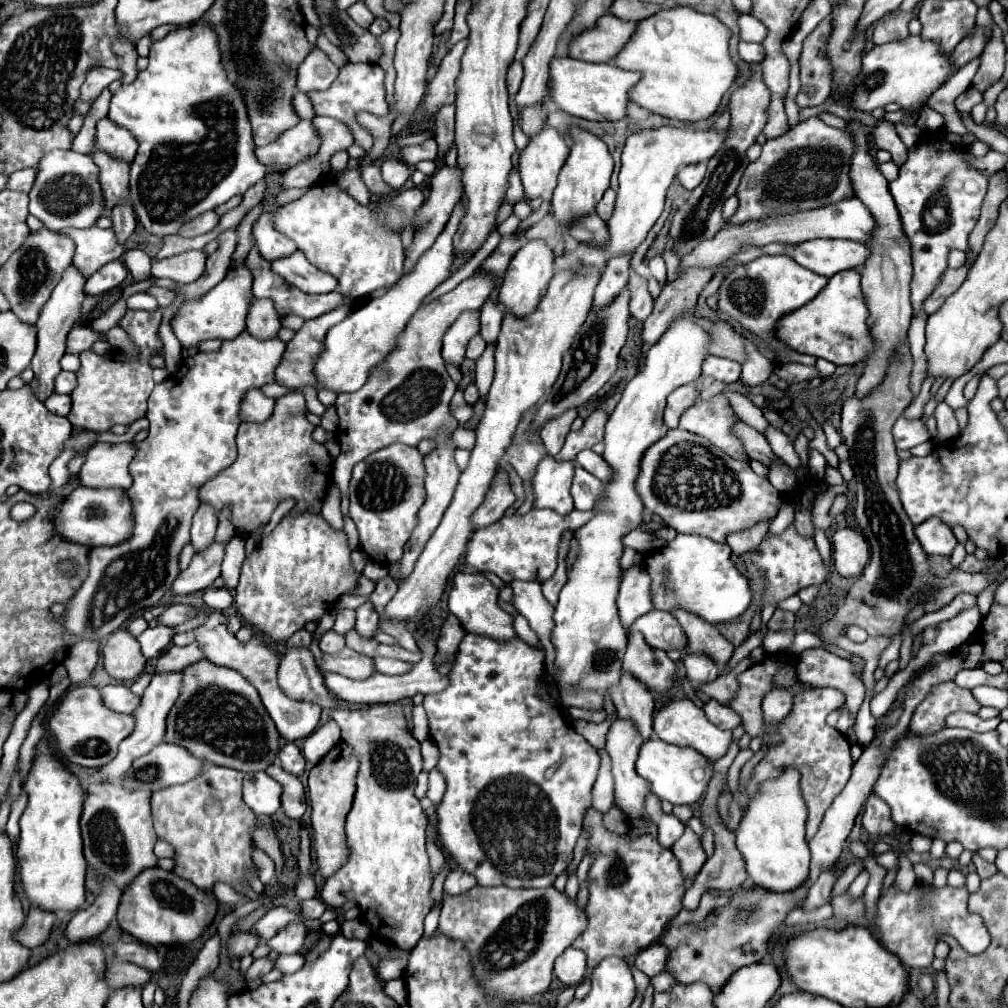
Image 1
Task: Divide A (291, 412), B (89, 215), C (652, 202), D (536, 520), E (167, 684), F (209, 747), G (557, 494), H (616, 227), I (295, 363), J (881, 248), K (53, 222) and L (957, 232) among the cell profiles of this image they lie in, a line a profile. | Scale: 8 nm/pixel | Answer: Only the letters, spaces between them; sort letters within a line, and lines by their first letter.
A
B K
C H
D
E
F
G
I
J
L

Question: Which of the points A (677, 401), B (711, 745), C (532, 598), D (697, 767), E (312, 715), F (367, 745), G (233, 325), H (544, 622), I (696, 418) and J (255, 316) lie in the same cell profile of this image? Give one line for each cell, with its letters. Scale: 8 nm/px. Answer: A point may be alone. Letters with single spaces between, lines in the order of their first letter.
A
B
C H
D
E
F
G
I
J

